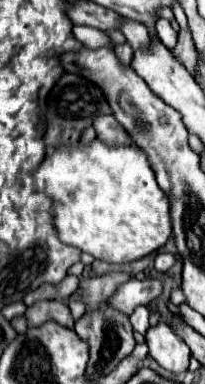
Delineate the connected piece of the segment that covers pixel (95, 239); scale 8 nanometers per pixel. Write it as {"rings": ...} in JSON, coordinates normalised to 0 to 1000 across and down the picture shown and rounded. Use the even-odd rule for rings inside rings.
{"rings":[[[463,362],[434,378],[268,388],[171,445],[161,487],[259,508],[288,622],[522,685],[698,674],[785,648],[844,607],[834,529],[756,471],[717,398],[659,378],[532,383]]]}

